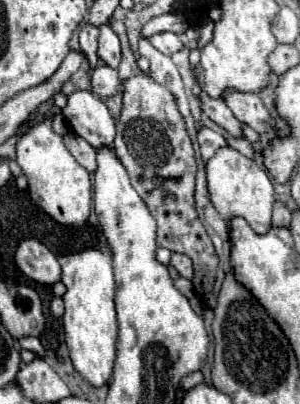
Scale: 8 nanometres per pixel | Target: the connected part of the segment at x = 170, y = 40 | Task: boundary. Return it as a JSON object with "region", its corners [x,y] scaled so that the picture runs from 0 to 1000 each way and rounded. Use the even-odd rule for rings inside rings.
{"region":[[[537,79],[537,84],[517,84],[497,94],[510,104],[510,114],[523,114],[523,124],[537,124],[543,134],[577,134],[603,119],[617,119],[617,109],[603,104],[603,89],[597,84],[577,84],[577,79]]]}

